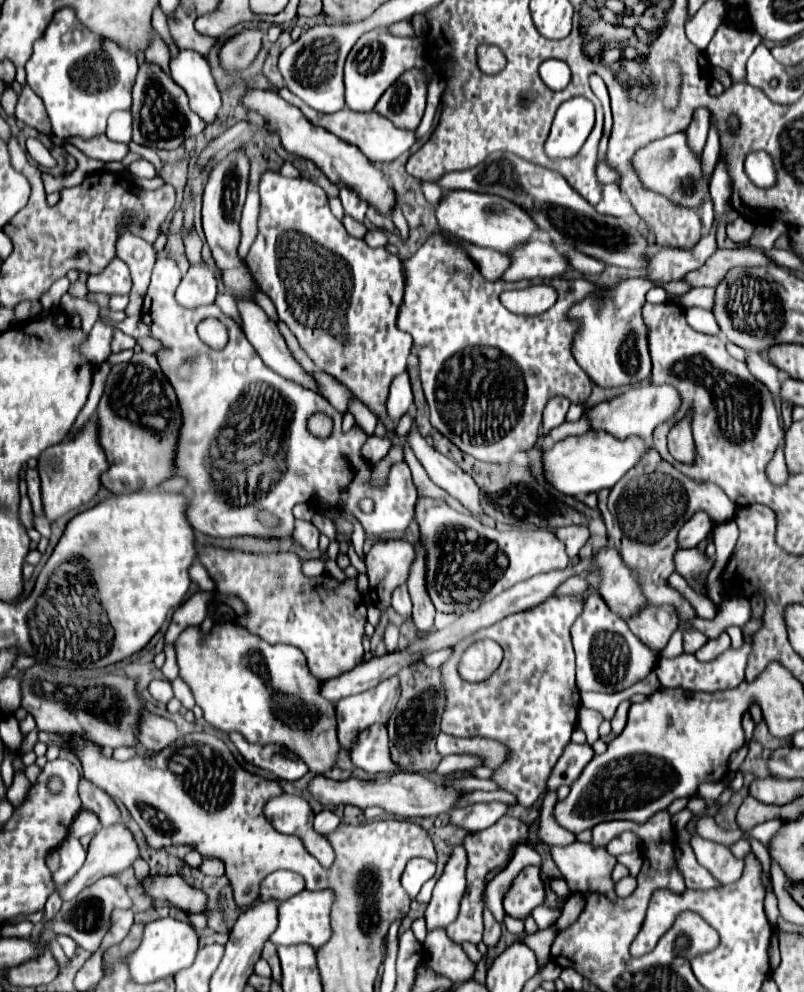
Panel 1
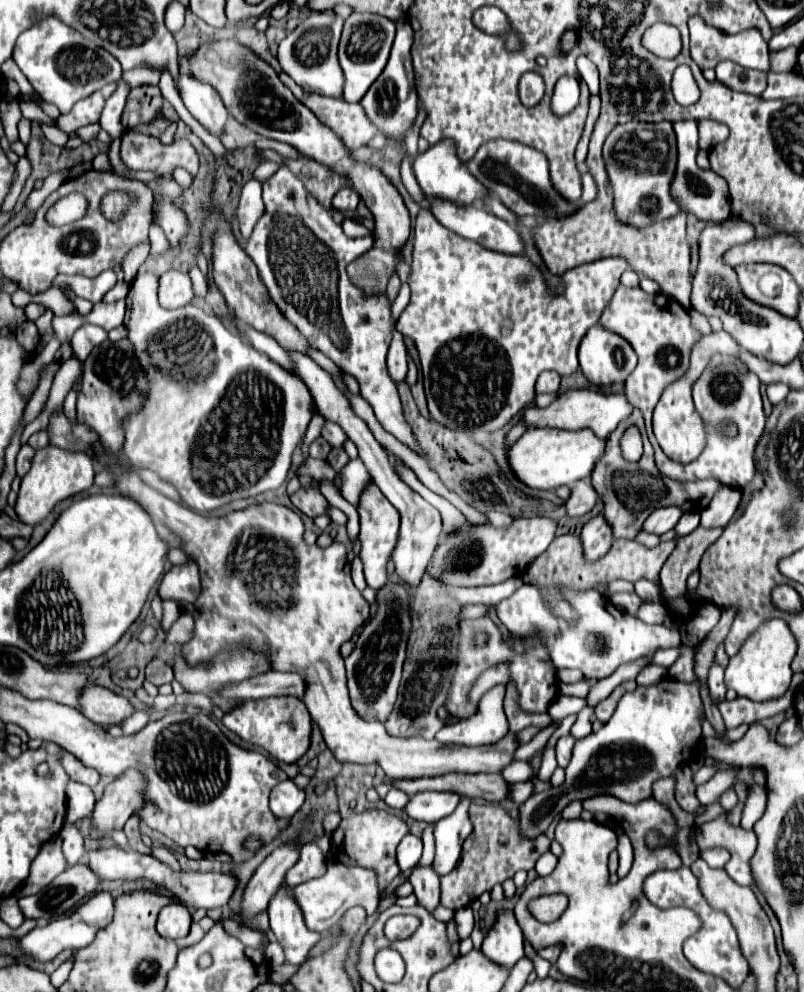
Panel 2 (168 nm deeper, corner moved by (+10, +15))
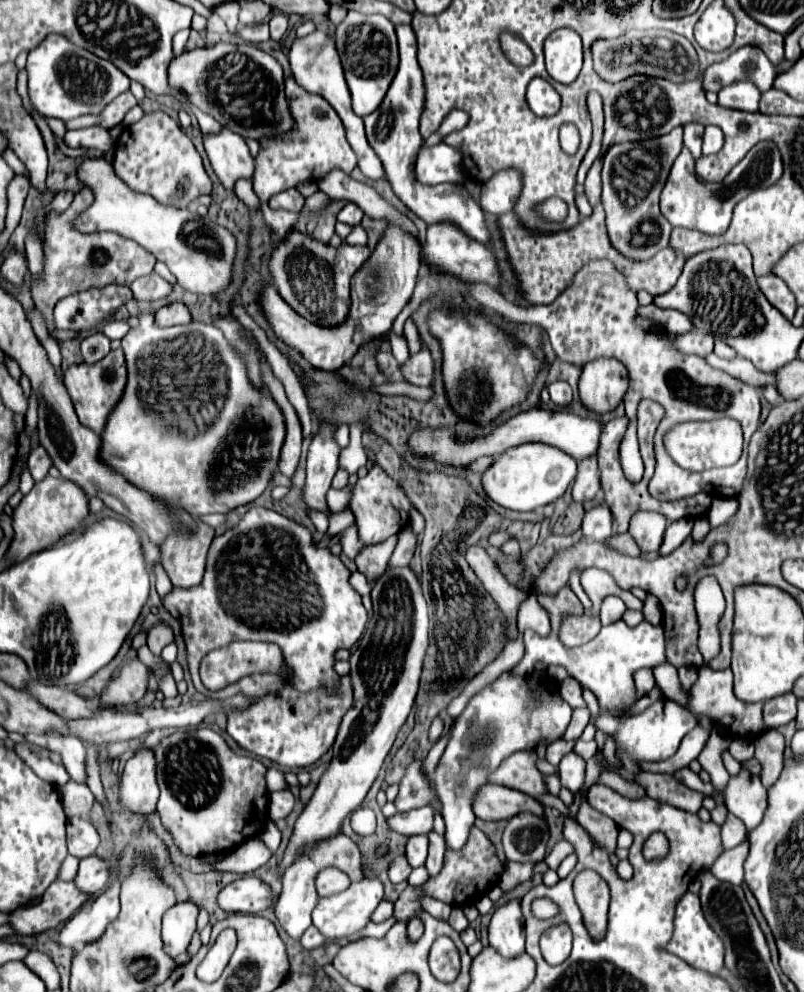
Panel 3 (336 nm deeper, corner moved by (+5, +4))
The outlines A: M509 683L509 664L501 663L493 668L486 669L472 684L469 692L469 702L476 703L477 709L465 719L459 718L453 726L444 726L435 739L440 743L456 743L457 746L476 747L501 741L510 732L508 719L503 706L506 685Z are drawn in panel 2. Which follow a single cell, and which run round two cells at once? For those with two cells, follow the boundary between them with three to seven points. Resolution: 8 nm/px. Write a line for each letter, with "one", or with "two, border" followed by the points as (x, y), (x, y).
A: two, border (505, 685), (503, 683), (493, 685), (476, 703)

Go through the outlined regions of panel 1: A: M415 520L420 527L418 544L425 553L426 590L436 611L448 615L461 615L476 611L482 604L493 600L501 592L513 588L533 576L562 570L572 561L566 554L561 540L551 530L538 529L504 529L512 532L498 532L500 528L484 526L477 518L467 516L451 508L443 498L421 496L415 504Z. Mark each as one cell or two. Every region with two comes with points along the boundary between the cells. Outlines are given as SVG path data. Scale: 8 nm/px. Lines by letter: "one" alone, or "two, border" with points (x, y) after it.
A: one

